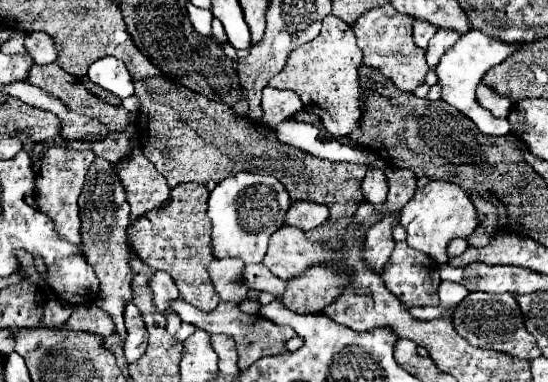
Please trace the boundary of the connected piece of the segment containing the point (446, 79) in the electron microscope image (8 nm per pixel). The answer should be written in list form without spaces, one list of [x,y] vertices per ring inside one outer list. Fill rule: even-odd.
[[[471,30],[469,34],[463,34],[457,40],[457,44],[441,56],[441,62],[437,66],[439,84],[443,86],[441,98],[447,104],[451,104],[453,108],[457,108],[461,114],[471,118],[475,122],[475,126],[481,130],[481,134],[489,134],[489,136],[505,136],[505,134],[509,134],[511,126],[509,126],[509,122],[505,118],[495,118],[493,114],[489,114],[489,110],[485,110],[485,108],[481,108],[477,104],[475,88],[477,88],[483,74],[489,68],[503,62],[515,50],[517,50],[517,46],[509,46],[509,44],[505,44],[501,40],[493,40],[493,38],[489,38],[489,36],[485,36],[485,34],[477,32],[477,30]]]

